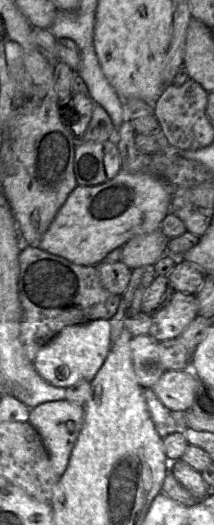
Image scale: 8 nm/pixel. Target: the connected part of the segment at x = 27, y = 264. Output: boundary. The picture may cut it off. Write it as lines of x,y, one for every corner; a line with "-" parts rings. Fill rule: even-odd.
23,244
18,260
18,296
22,309
20,340
30,361
33,361
37,352
65,327
95,319
109,320
116,313
122,296
110,293
102,286
96,265
78,265
38,246
27,244

